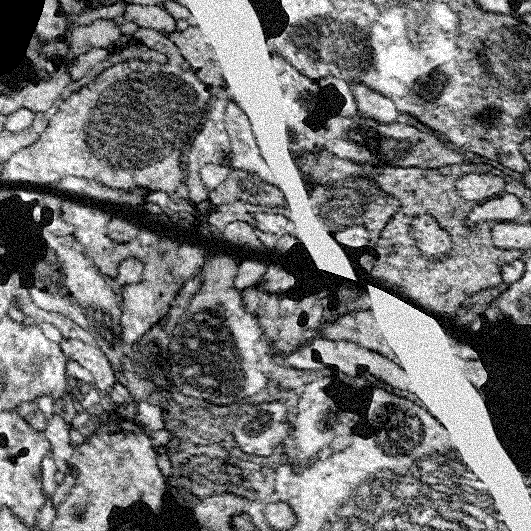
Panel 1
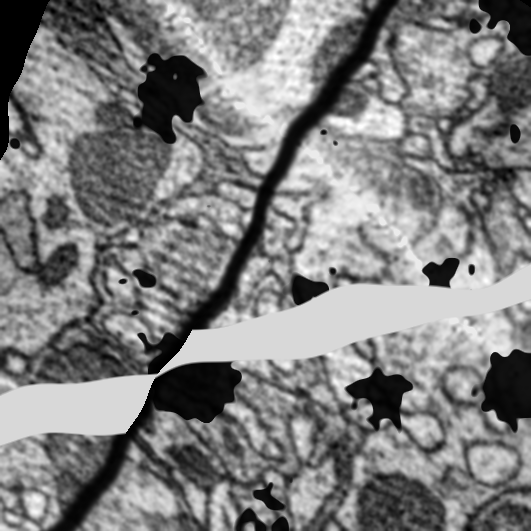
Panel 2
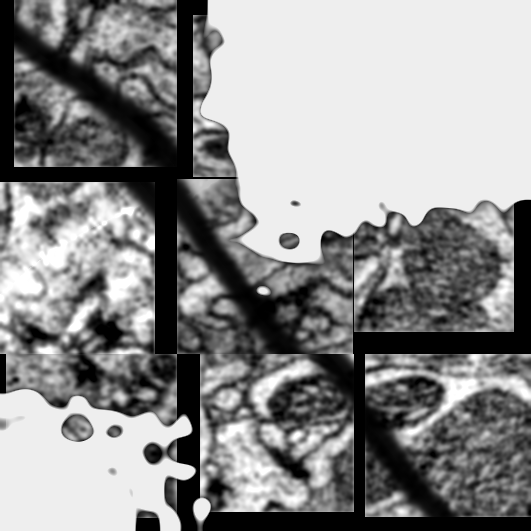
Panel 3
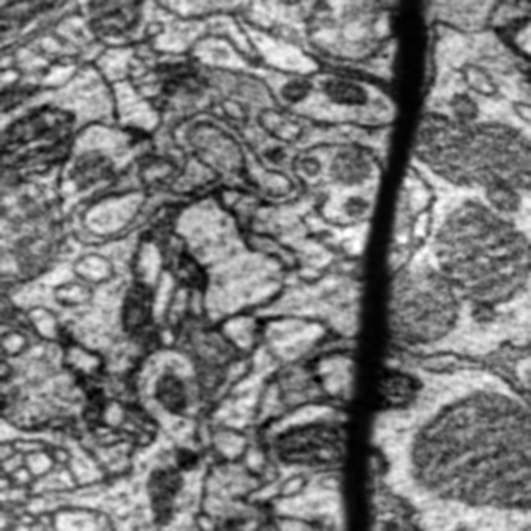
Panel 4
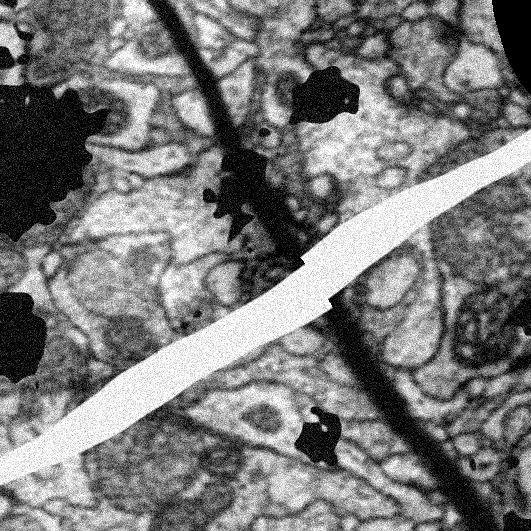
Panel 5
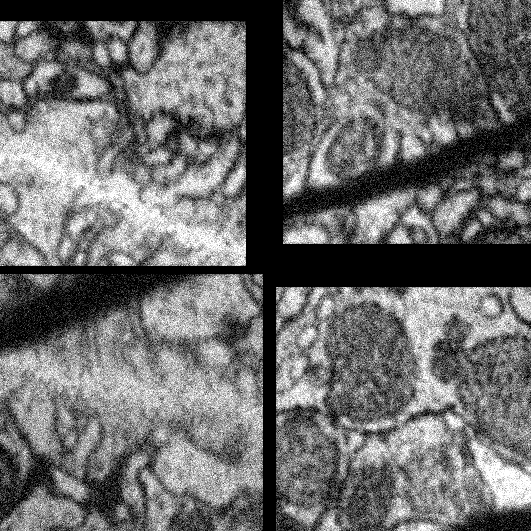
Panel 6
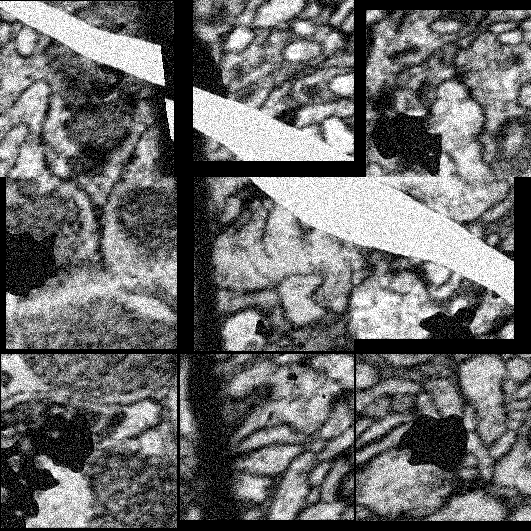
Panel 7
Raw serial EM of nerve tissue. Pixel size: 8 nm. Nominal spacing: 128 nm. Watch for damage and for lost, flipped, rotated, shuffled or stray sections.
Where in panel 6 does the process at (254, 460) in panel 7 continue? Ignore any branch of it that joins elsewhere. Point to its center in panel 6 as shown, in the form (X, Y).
(429, 195)

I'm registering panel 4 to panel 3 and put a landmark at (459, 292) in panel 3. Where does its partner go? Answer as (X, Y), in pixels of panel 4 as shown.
(483, 293)

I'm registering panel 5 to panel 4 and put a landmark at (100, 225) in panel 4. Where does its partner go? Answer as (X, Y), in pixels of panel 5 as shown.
(393, 260)

